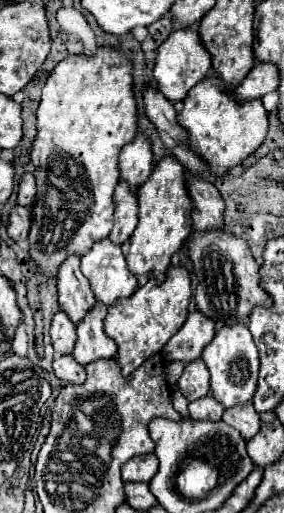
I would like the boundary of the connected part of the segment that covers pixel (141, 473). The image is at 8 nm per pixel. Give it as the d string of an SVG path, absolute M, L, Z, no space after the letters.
M152 453L152 455L138 455L134 459L130 459L128 463L122 465L122 481L128 483L128 481L144 481L148 483L158 471L158 457Z

